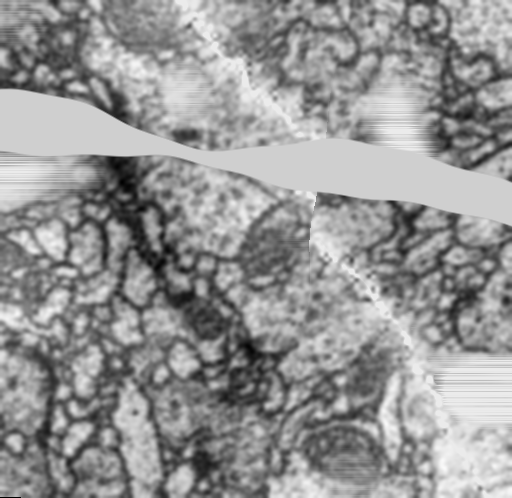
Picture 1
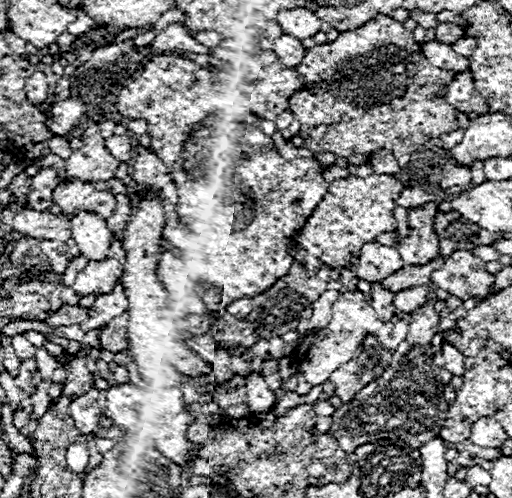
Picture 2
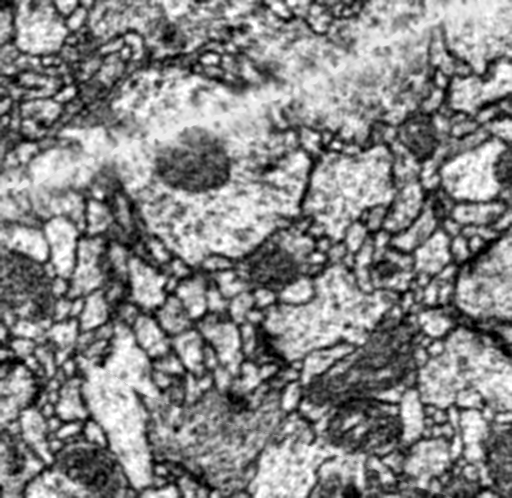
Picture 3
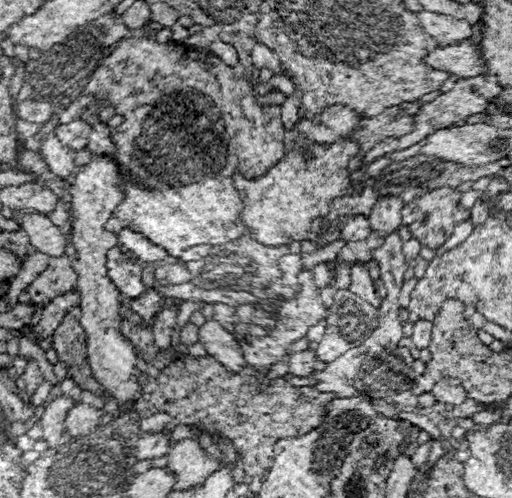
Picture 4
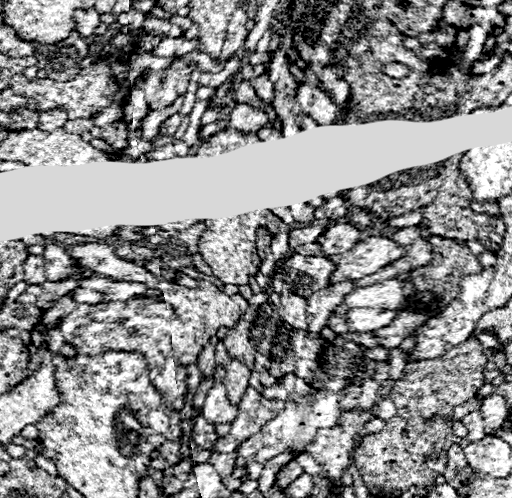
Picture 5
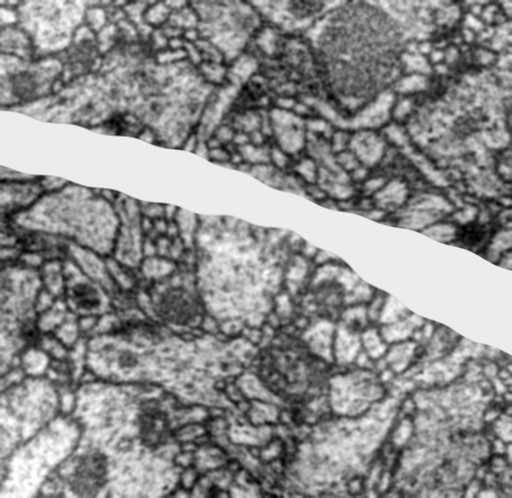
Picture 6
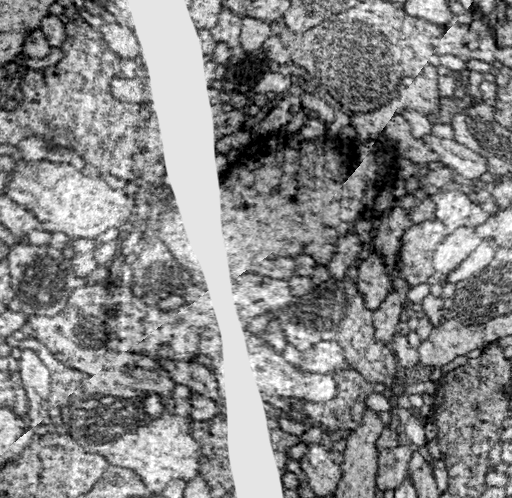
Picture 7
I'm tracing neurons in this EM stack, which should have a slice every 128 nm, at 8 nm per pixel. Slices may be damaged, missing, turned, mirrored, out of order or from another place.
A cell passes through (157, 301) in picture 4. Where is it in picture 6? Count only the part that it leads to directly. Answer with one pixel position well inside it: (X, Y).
(262, 412)

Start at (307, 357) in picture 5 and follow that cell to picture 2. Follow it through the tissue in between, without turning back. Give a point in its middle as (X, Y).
(120, 401)

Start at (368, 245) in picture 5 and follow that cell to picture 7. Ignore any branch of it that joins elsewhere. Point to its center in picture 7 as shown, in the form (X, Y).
(454, 209)

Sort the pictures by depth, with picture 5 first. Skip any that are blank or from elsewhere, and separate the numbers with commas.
5, 6, 7, 1, 3, 2, 4

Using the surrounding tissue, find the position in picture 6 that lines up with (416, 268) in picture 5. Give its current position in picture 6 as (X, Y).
(458, 218)

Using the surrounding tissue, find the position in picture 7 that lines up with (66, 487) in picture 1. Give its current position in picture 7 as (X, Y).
(426, 488)

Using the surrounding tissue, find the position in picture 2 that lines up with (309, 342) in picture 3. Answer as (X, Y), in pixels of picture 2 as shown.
(330, 365)

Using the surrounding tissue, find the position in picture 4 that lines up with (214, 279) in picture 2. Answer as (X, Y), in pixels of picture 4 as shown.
(166, 248)

